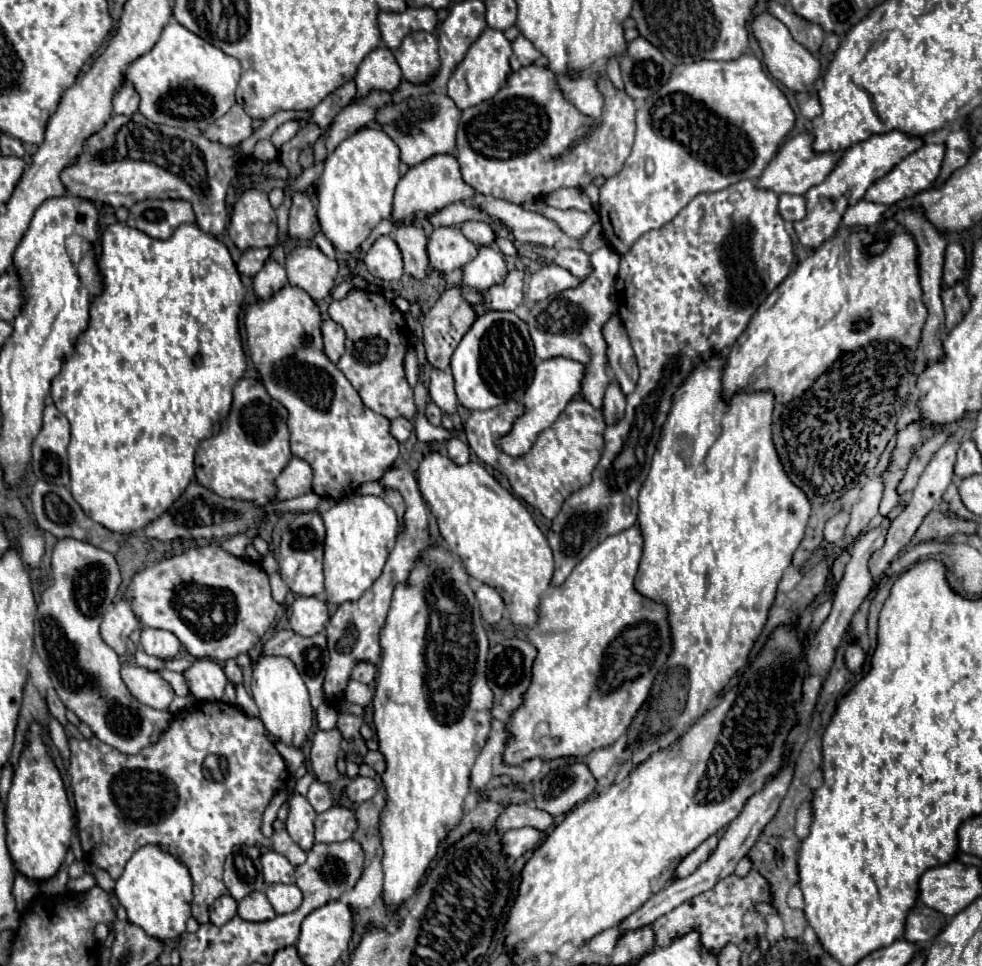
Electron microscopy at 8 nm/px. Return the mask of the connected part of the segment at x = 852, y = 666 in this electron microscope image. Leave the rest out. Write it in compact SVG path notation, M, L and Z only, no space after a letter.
M852 644L848 650L846 650L846 666L850 672L858 674L862 672L864 668L864 662L866 662L866 652L860 644Z

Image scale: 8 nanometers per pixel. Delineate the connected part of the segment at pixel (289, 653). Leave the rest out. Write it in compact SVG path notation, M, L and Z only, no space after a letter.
M278 630L268 642L262 646L264 654L276 654L290 658L298 672L302 674L306 688L312 698L314 710L324 702L322 682L324 672L328 666L328 648L326 648L326 634L320 632L316 636L298 636L292 630Z

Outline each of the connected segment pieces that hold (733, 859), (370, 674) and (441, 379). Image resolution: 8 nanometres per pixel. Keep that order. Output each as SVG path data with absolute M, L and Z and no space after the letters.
M788 762L788 764L780 770L778 776L774 776L770 782L766 782L766 786L764 786L760 792L756 792L756 794L746 802L744 810L740 812L740 816L724 830L724 836L722 836L720 844L716 846L716 850L712 852L712 856L710 856L696 872L692 872L692 874L686 876L686 878L674 880L670 886L666 886L666 888L662 888L658 894L654 894L642 908L638 908L636 912L632 912L632 914L620 924L620 932L636 930L636 928L642 928L642 926L646 926L646 924L652 924L656 918L668 914L670 910L674 910L676 906L680 906L680 904L686 902L688 898L694 898L694 896L698 896L698 894L714 888L722 878L730 876L730 874L734 872L736 864L738 864L738 862L748 854L748 850L754 846L754 842L756 842L756 838L760 836L762 828L764 828L764 826L774 818L774 814L778 812L778 806L780 806L782 798L786 796L786 790L788 790L788 786L790 786L790 780L792 780L792 762Z
M358 662L352 672L352 678L358 682L364 682L364 684L372 684L376 678L376 666L370 662Z
M432 368L428 390L430 390L432 402L444 414L454 414L458 410L458 400L456 400L456 392L454 392L454 378L448 370Z

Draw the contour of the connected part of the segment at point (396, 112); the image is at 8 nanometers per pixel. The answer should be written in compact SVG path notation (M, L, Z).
M430 92L416 98L406 98L404 102L388 104L384 110L380 110L380 114L376 114L376 122L380 124L382 132L396 142L402 162L408 166L418 166L436 154L456 154L456 128L460 122L460 110L446 94Z

